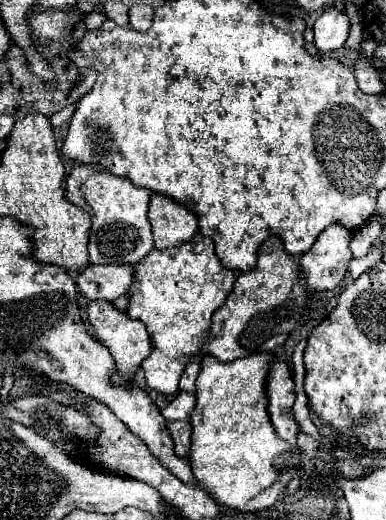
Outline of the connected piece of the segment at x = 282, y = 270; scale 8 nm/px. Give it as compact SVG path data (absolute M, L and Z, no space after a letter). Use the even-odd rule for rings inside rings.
M268 237L260 251L258 251L258 263L256 269L250 269L248 273L240 273L234 281L232 295L228 301L212 315L212 325L208 331L208 339L198 355L192 357L192 361L186 365L180 389L194 393L194 381L200 371L200 361L204 355L212 355L222 363L236 361L246 357L248 353L254 353L256 347L260 347L264 341L278 333L288 333L296 327L302 313L306 313L306 301L304 289L300 289L300 273L298 263L284 251L284 245L278 237Z

